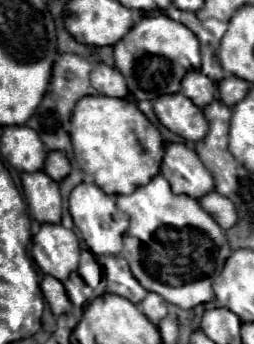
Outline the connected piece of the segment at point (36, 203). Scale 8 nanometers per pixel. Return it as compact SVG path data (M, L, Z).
M44 171L22 173L22 189L30 213L38 223L60 223L62 199L58 183L54 183Z

